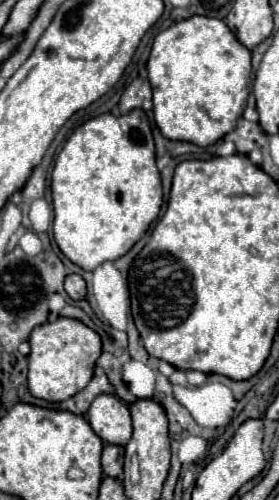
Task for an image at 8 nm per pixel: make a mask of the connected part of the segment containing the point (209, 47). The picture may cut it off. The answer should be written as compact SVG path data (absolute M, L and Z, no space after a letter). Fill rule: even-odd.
M191 16L155 36L147 62L149 82L153 88L153 114L161 134L169 140L185 140L197 146L209 146L235 130L249 96L252 75L251 52L233 36L223 20L209 16Z

